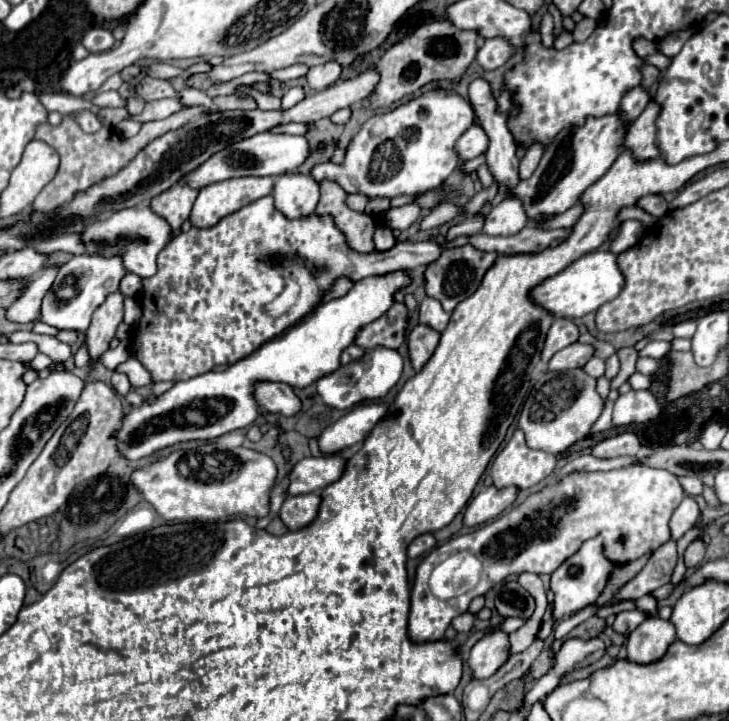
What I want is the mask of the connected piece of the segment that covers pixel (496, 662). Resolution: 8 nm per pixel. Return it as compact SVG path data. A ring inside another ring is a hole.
M494 630L480 638L468 656L468 666L474 678L490 678L510 658L510 640L504 630Z

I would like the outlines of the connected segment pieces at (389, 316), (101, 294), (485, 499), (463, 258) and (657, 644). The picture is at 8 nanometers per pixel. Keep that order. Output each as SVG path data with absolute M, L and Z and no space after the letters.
M394 302L382 318L360 328L356 336L356 344L362 350L370 350L378 344L386 348L400 348L408 326L410 326L408 306L404 302Z
M100 254L72 256L72 260L60 268L56 282L52 284L50 292L42 300L42 310L40 310L42 322L56 326L60 330L82 330L84 332L90 326L92 312L106 300L108 294L118 292L118 284L124 276L126 276L126 268L124 268L120 254L112 258L106 258Z
M488 486L484 488L476 498L470 500L466 514L464 514L464 524L466 526L478 526L484 524L496 516L500 516L508 506L512 506L518 498L520 490L516 486L508 488L496 488Z
M472 244L456 246L456 248L446 248L442 250L440 258L430 262L426 272L424 272L424 282L426 282L426 296L436 298L446 312L452 312L458 302L466 300L478 286L484 276L484 272L494 264L496 252L482 252L474 248Z
M648 618L628 636L628 660L638 664L660 660L674 640L676 628L670 620Z

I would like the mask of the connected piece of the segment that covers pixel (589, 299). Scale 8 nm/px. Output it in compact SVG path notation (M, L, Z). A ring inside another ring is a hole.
M596 250L578 258L560 274L544 280L538 288L534 288L532 298L538 304L542 304L542 308L550 310L554 316L576 320L576 318L582 318L584 314L596 312L606 302L614 300L624 290L624 286L626 286L626 280L618 266L618 256L610 250Z

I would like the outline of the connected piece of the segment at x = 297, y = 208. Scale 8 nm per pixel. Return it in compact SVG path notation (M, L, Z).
M282 174L272 190L276 208L288 218L308 218L318 204L318 182L310 174Z

